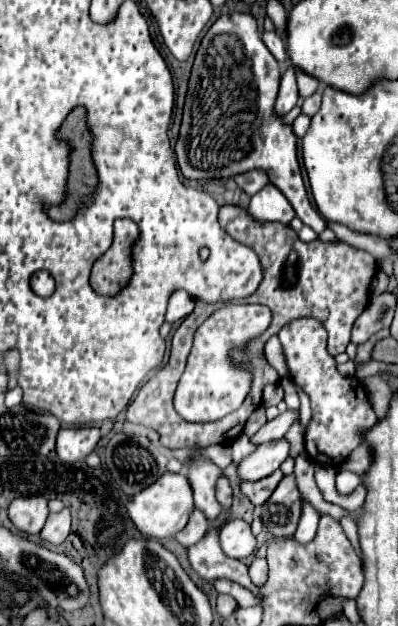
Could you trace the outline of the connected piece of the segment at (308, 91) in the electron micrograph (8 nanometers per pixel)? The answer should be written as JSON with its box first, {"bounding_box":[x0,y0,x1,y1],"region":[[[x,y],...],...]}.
{"bounding_box":[297,71,319,99],"region":[[[297,71],[297,85],[299,85],[299,95],[303,99],[307,99],[307,97],[311,97],[317,91],[319,81],[309,77],[309,75],[305,75],[305,73],[301,73],[301,71]]]}

